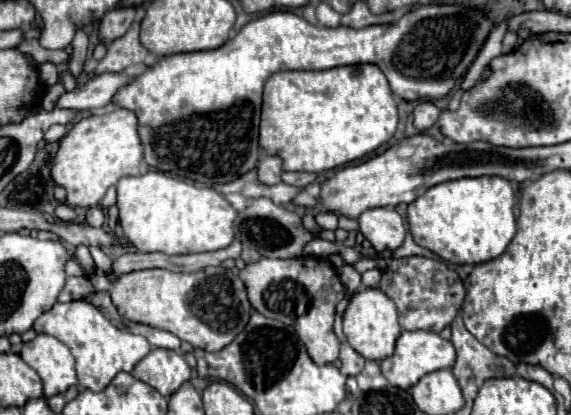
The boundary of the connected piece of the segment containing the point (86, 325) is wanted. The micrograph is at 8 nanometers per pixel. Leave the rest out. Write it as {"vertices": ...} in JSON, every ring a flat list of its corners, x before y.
{"vertices":[[75,300,67,304,55,304,49,312,41,314,33,326,37,332,45,332,61,340,75,358,79,386,89,390,105,390,117,372,131,372,135,364,149,354,149,342,125,330,115,328,93,304,85,300]]}

